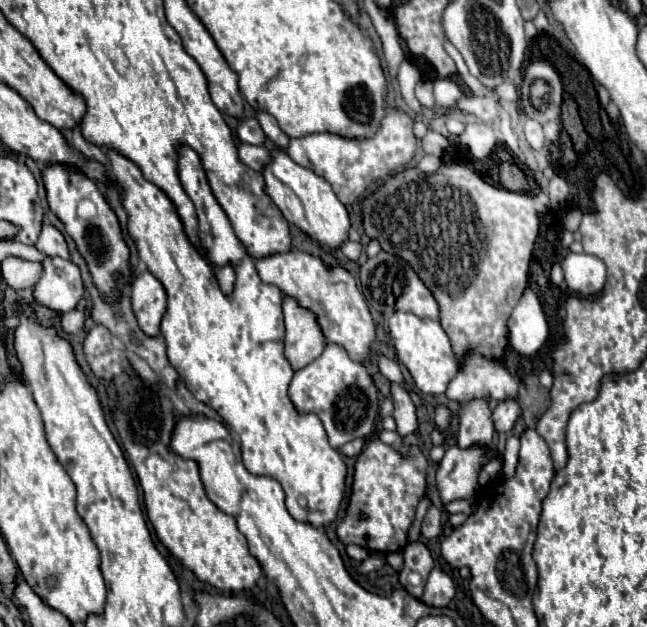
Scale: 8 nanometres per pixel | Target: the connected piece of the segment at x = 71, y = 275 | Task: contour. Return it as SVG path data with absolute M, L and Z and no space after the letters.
M45 258L43 276L35 284L35 300L61 314L73 310L85 294L81 270L71 260Z

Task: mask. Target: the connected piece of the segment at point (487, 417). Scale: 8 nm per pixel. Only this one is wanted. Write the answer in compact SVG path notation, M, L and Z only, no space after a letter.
M471 400L469 404L461 406L459 414L459 434L457 444L459 448L491 448L493 444L493 422L491 422L491 410L485 400Z

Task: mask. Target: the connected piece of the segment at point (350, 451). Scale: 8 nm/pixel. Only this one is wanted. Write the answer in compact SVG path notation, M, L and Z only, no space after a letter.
M355 438L355 440L351 440L351 442L347 442L343 448L341 448L341 452L345 454L345 456L359 456L359 452L363 450L363 446L365 446L365 438Z

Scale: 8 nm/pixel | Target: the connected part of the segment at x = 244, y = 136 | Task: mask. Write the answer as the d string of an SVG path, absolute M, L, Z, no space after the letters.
M243 118L239 122L237 138L241 142L247 142L247 144L263 144L265 142L265 134L263 134L263 130L255 118Z

